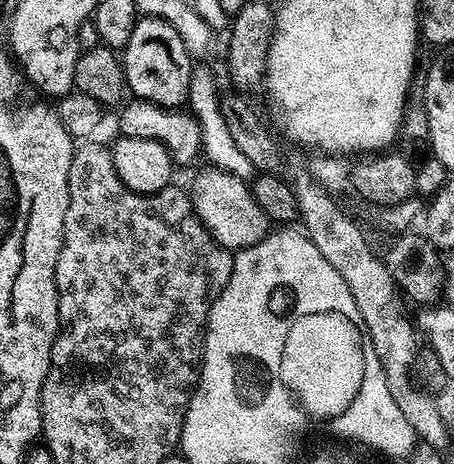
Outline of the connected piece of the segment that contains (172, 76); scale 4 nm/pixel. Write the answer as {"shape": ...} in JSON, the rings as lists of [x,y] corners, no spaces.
{"shape":[[[140,17],[133,36],[129,36],[129,44],[121,51],[121,61],[123,81],[134,97],[168,108],[182,107],[188,101],[193,59],[185,44],[181,44],[181,36],[165,20]]]}

